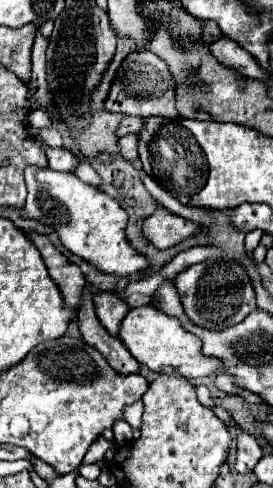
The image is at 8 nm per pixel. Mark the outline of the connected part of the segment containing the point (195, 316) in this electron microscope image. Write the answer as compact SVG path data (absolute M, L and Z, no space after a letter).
M219 257L219 259L205 259L201 263L189 265L175 277L175 287L181 295L181 303L189 319L195 325L201 325L207 329L231 327L243 321L253 309L257 309L255 291L251 287L251 281L245 269L231 259Z

